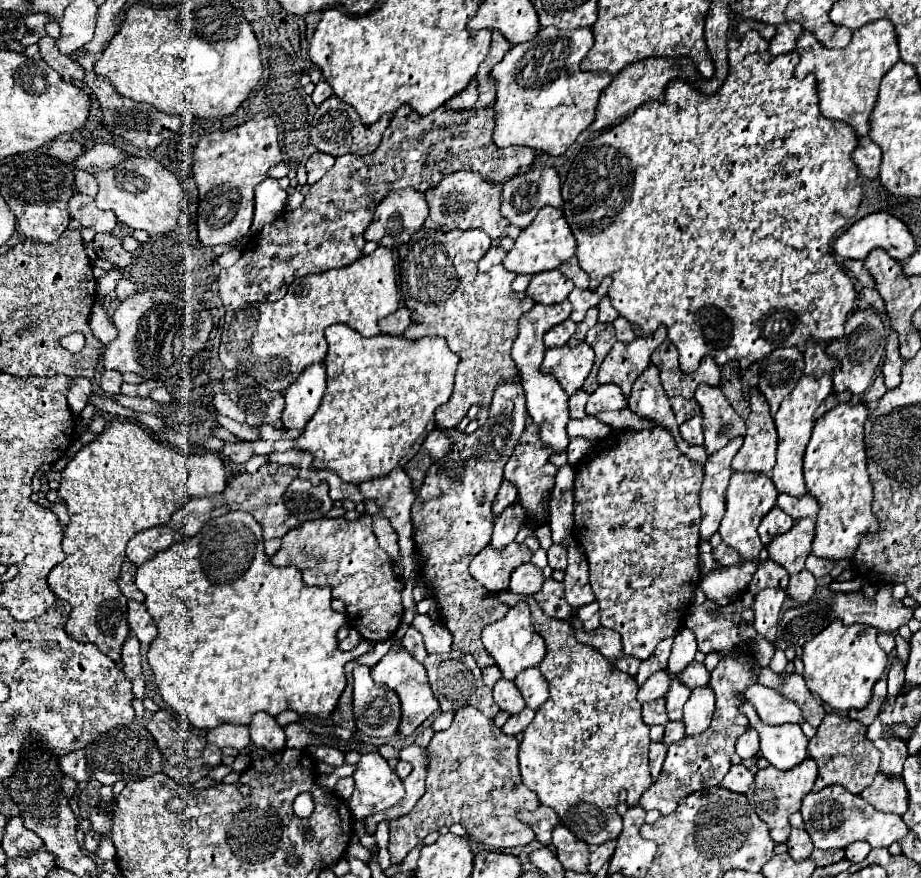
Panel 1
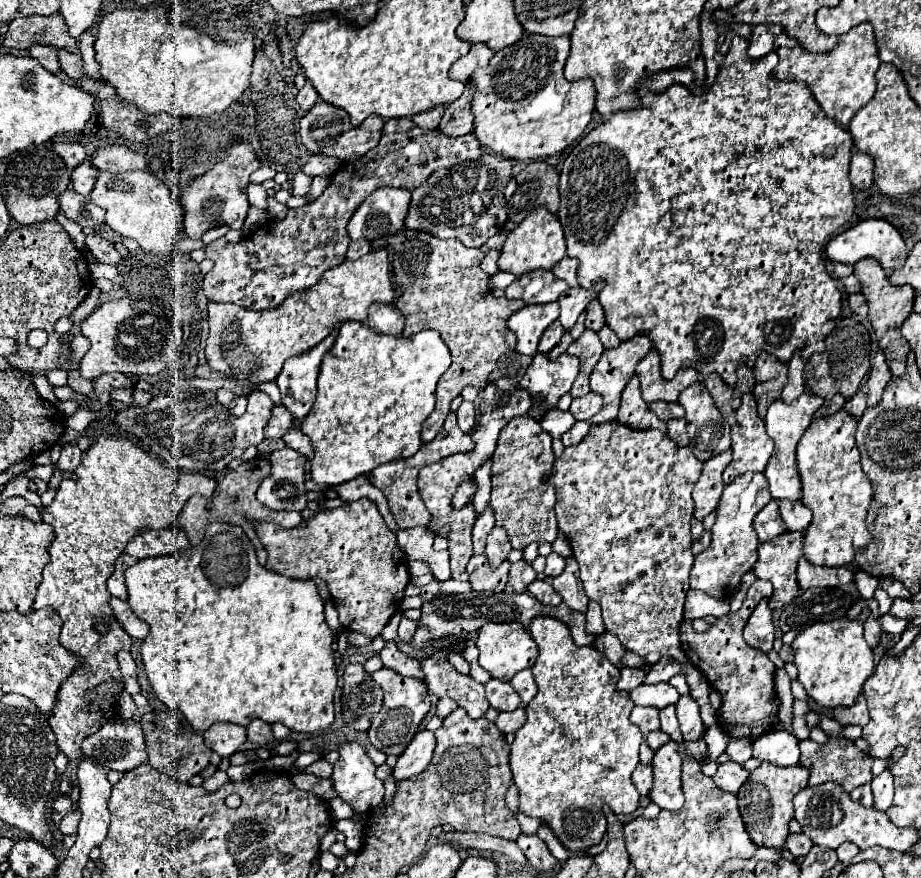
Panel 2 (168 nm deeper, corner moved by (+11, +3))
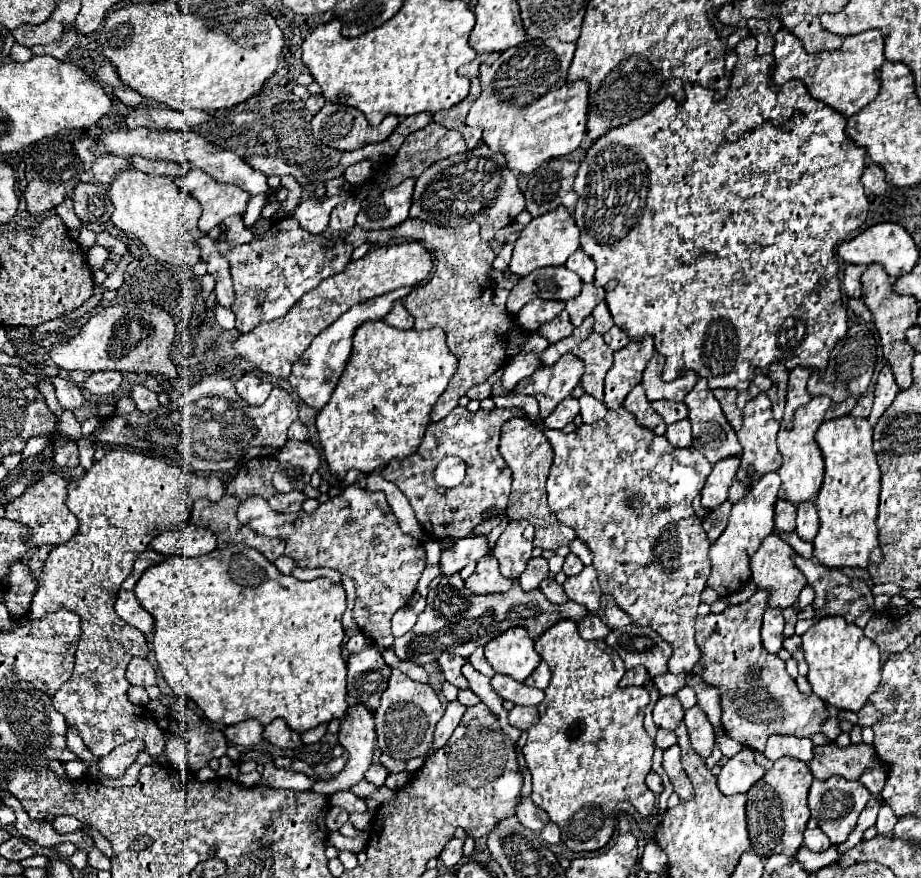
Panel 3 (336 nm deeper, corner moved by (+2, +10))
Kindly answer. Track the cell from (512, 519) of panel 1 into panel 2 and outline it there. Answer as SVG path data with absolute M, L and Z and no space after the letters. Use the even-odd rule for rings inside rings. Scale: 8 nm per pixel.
M494 527L488 533L488 541L486 541L486 557L490 561L492 567L498 567L502 561L506 561L506 555L510 551L510 543L508 543L508 533L506 529Z

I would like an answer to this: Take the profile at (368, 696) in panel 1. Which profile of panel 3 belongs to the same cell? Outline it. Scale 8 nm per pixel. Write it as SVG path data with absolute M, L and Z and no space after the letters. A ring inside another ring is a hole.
M371 644L361 652L347 658L349 676L347 690L351 704L365 704L369 710L377 710L379 698L385 692L391 668L381 658L381 652Z

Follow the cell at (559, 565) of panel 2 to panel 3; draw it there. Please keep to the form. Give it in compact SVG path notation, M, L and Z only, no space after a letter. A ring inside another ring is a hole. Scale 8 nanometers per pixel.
M569 554L569 556L565 558L563 572L565 572L567 576L575 576L575 574L579 574L583 568L585 568L585 564L583 564L575 554Z

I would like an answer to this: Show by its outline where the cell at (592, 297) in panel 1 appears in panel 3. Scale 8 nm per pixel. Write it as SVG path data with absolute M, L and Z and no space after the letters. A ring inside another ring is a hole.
M583 284L581 294L567 302L567 312L571 316L571 324L581 326L581 322L593 312L595 306L597 306L597 288L593 284Z

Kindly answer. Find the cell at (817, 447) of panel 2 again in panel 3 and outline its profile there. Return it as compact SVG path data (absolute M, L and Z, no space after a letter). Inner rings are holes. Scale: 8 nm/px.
M835 418L821 424L815 440L825 456L825 480L815 506L821 528L813 540L813 556L827 568L861 568L883 560L877 534L877 506L881 474L873 452L873 428L863 418Z

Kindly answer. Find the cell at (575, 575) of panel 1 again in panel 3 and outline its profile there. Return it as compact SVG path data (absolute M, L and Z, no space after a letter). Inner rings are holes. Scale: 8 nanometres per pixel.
M585 566L585 570L581 574L567 578L563 588L565 588L565 594L569 600L585 606L591 614L597 614L601 588L599 588L597 572L593 566Z

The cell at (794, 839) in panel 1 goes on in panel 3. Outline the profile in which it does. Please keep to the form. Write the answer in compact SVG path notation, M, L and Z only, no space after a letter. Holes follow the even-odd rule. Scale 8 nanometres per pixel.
M821 828L805 830L805 840L803 840L803 844L805 844L809 850L813 850L813 852L825 852L825 850L831 846L827 834L825 834Z

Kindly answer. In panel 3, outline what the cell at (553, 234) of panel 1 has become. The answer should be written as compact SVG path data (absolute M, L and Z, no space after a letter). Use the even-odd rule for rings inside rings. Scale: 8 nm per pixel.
M555 208L539 218L533 218L523 232L519 234L515 248L513 248L513 258L509 264L509 272L517 276L527 276L529 272L543 268L543 266L561 266L567 262L567 258L579 248L579 228L573 220L573 216L563 208Z

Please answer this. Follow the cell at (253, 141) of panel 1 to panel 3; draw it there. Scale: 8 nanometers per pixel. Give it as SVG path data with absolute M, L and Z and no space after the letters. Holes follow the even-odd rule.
M193 168L193 184L179 184L183 192L195 198L203 212L199 218L199 230L207 234L219 226L227 216L243 214L247 208L249 194L237 186L215 182L209 174Z

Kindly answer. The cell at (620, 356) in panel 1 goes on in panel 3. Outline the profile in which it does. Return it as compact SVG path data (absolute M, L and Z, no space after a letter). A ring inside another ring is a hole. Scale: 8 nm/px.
M651 336L631 340L625 348L615 352L615 362L605 378L605 404L609 410L623 406L629 390L641 382L643 370L653 352L655 346Z

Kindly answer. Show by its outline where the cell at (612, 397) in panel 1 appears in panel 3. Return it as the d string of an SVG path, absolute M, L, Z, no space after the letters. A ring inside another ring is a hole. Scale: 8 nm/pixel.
M583 394L579 398L579 406L581 406L581 416L585 424L595 424L607 414L607 406L589 394Z

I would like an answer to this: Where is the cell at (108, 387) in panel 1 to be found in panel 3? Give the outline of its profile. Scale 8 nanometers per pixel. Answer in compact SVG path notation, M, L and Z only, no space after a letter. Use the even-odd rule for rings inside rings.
M139 384L133 386L131 398L135 400L137 410L143 410L143 412L153 412L153 410L157 410L157 404L159 404L157 394L151 392L151 390L145 388L145 386L139 386Z

